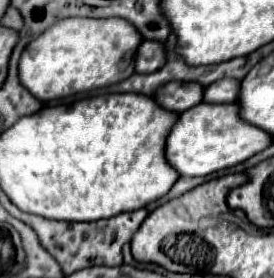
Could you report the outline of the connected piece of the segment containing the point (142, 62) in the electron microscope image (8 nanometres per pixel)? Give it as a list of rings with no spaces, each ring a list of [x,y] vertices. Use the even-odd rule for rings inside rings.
[[[143,41],[137,49],[135,71],[137,73],[153,73],[161,65],[165,65],[165,49],[157,41]]]

